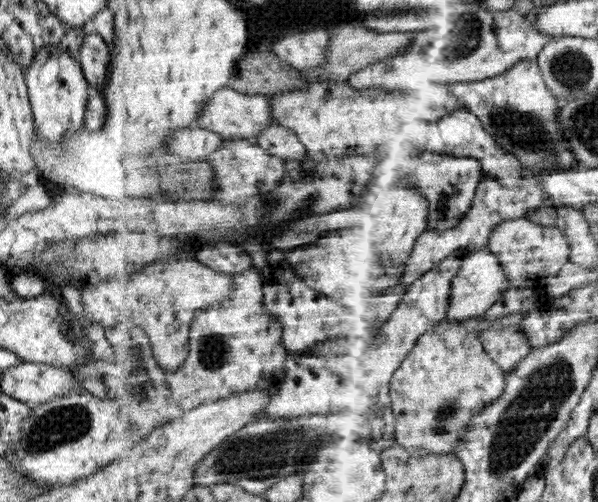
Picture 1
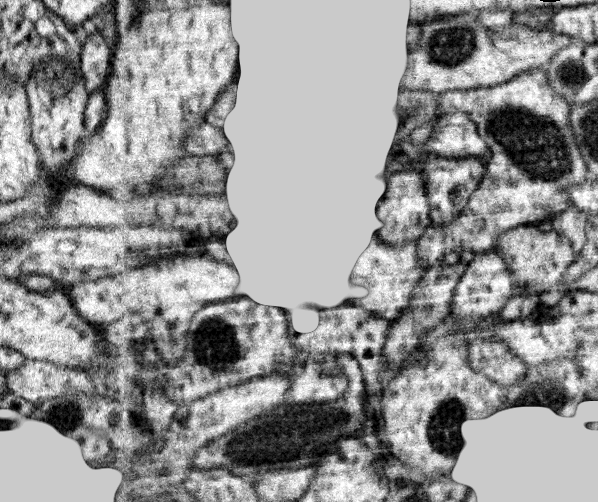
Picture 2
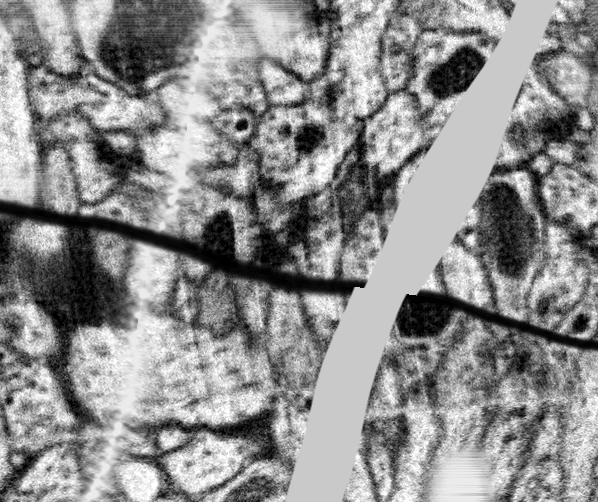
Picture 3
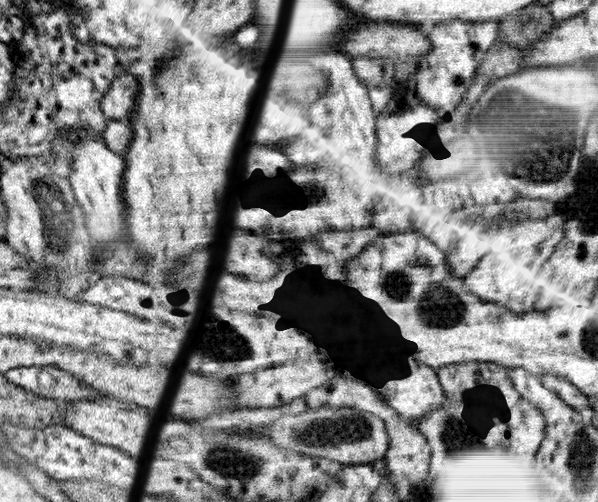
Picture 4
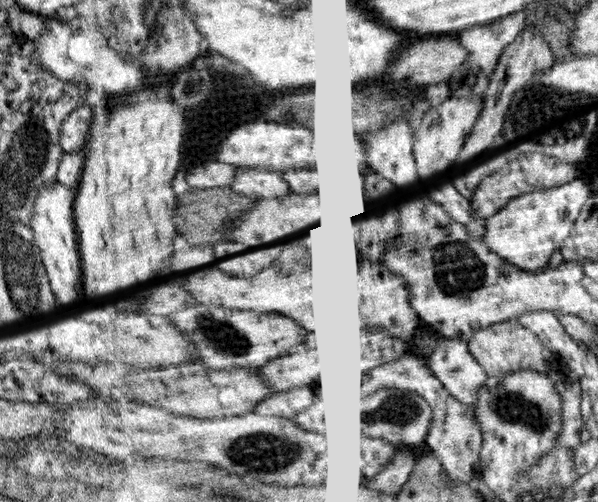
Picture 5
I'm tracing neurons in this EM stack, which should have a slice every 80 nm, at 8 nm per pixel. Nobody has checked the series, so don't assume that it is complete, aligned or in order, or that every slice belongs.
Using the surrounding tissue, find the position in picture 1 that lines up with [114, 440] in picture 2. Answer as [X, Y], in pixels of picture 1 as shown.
[113, 447]

